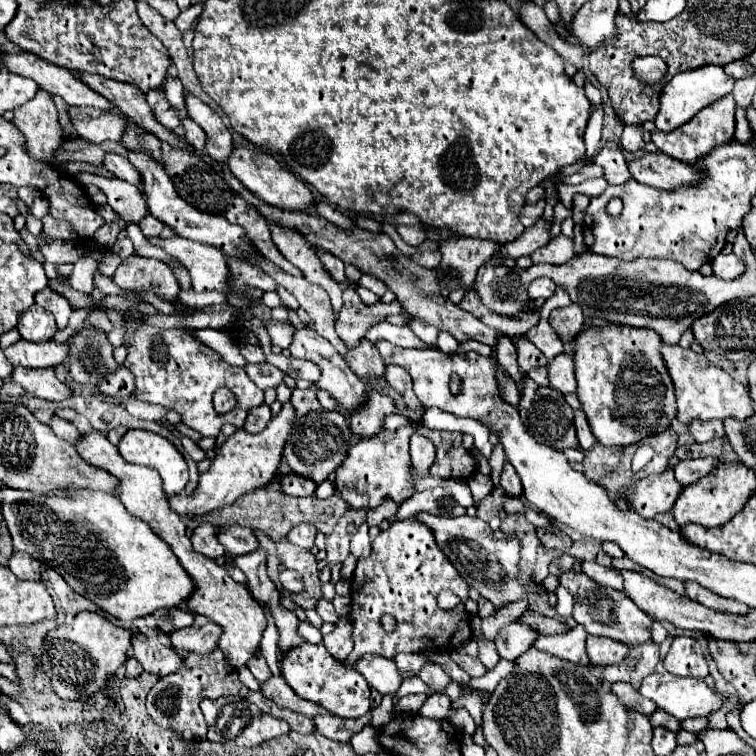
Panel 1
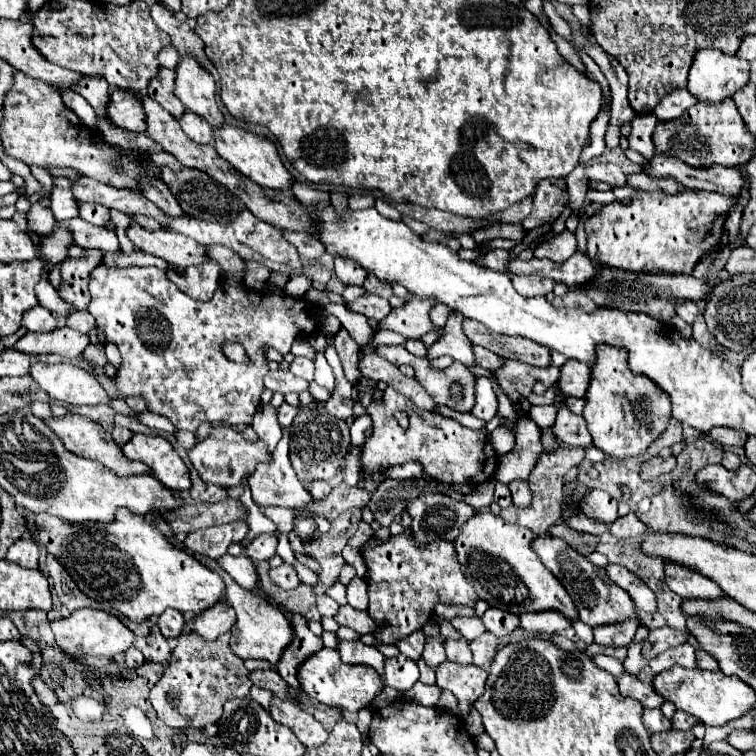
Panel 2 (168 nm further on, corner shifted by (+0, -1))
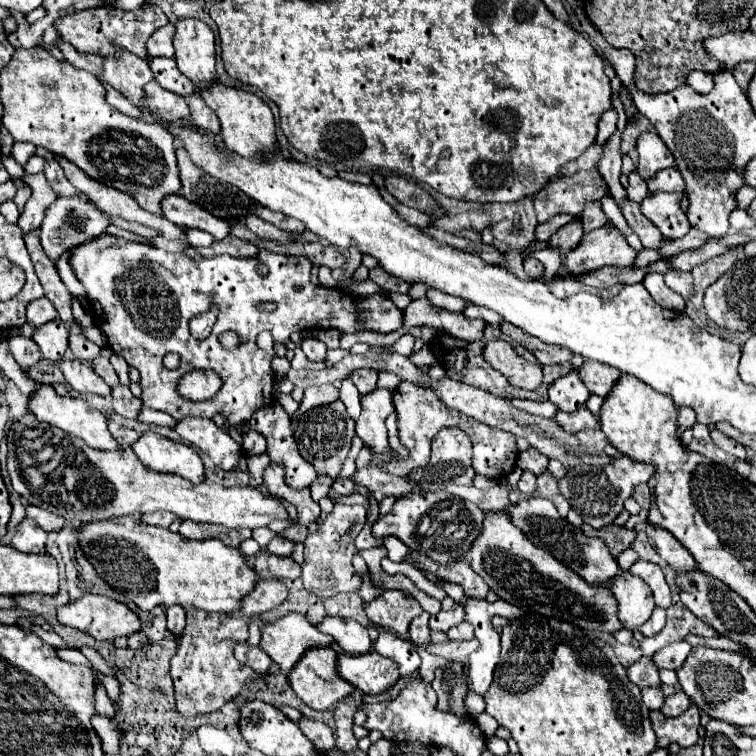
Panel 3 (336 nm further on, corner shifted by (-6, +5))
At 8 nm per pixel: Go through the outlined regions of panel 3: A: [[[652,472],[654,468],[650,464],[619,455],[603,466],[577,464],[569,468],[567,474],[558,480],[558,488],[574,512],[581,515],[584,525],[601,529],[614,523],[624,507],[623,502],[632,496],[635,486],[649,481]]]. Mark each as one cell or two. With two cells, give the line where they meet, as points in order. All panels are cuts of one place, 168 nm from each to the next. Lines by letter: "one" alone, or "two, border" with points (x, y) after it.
A: one

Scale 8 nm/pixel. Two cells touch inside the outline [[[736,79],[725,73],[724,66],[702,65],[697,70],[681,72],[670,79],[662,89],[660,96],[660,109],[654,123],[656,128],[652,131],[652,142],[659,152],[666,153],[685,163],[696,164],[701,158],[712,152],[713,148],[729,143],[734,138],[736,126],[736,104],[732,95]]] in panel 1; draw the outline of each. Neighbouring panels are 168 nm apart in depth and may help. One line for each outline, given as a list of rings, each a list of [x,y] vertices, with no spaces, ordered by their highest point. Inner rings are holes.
[[[702,65],[697,70],[681,72],[670,79],[669,83],[662,89],[660,96],[660,109],[654,123],[656,129],[661,132],[673,132],[680,128],[680,125],[692,120],[701,109],[708,108],[708,105],[716,104],[722,97],[732,94],[736,79],[725,73],[724,66]]]
[[[732,94],[722,97],[716,104],[708,105],[708,108],[701,109],[696,116],[687,123],[680,125],[680,128],[673,132],[661,132],[660,129],[652,131],[652,142],[659,152],[666,153],[685,163],[696,164],[701,158],[712,152],[713,148],[729,143],[734,138],[736,126],[736,104]]]

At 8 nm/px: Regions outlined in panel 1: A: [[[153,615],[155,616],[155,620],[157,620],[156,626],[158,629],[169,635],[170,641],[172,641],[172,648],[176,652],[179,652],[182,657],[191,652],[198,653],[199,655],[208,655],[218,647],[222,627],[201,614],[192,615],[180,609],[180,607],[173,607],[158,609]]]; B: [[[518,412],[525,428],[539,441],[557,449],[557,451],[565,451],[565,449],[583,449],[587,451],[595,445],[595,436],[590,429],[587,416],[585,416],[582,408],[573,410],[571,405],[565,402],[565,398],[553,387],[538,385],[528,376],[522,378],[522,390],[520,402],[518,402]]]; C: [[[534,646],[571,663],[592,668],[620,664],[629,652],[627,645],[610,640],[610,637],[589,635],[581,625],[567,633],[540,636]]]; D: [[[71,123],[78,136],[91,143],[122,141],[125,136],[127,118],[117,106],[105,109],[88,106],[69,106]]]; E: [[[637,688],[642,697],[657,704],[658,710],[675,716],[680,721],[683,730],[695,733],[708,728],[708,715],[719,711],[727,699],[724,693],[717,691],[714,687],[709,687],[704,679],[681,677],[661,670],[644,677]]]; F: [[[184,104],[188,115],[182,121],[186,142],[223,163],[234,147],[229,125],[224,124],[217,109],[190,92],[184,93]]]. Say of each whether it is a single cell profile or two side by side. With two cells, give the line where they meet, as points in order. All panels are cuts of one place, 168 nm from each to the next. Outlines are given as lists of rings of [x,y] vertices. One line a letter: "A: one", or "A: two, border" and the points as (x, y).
A: two, border (194, 614), (191, 624), (177, 628), (169, 635)
B: two, border (574, 410), (573, 424), (576, 441), (580, 448)
C: two, border (588, 634), (585, 639), (585, 652), (591, 665)
D: one
E: two, border (707, 716), (692, 716), (680, 722)
F: two, border (188, 115), (205, 133), (205, 150)

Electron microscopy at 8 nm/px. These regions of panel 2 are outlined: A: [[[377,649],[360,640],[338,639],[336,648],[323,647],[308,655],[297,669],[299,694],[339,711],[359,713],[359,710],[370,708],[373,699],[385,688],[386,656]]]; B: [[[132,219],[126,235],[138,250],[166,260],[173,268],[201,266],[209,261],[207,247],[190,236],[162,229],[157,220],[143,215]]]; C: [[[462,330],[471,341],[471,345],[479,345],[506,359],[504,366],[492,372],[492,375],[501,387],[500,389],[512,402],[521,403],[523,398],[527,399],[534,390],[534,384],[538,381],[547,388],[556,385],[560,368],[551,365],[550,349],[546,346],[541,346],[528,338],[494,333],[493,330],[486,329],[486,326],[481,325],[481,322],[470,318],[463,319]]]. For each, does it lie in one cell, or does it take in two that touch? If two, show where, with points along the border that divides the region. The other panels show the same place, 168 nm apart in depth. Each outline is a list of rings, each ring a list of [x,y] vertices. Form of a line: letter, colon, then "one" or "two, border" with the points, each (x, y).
A: two, border (336, 647), (342, 661), (350, 664), (360, 663), (368, 665), (383, 679)
B: two, border (132, 220), (149, 231), (161, 229)
C: two, border (506, 359), (517, 359), (540, 367), (550, 365)

